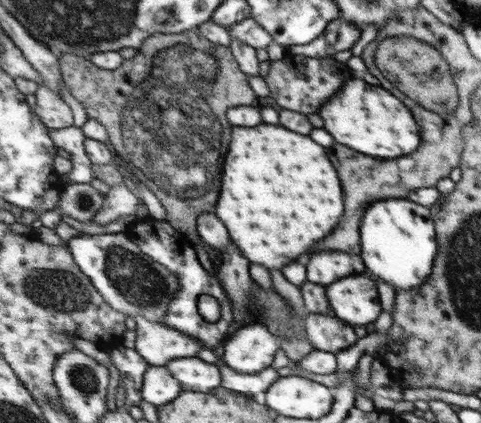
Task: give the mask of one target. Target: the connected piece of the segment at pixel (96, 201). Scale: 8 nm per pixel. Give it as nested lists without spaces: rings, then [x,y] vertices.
[[[71,184],[64,187],[57,212],[77,221],[92,221],[107,203],[107,194],[96,190],[92,184]]]

